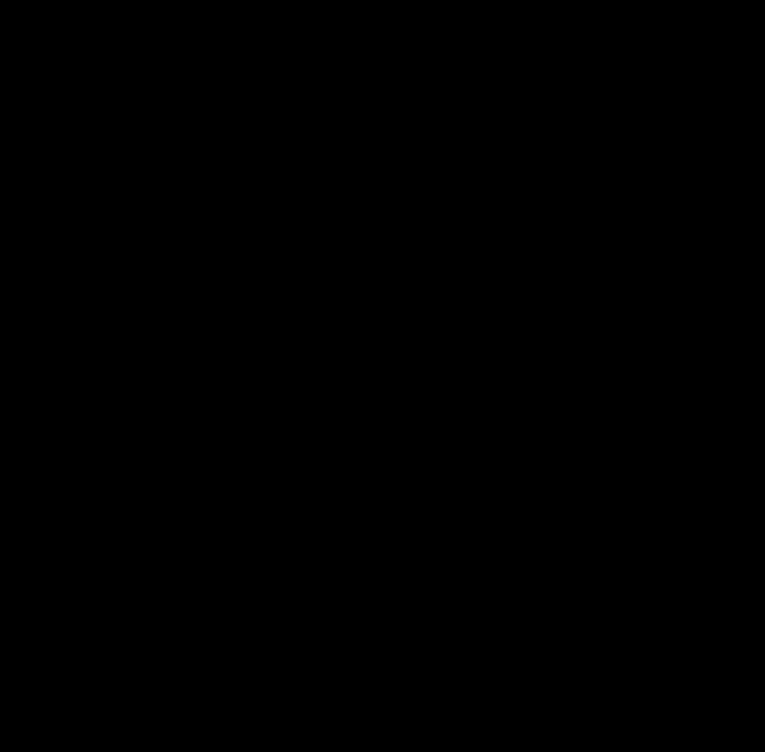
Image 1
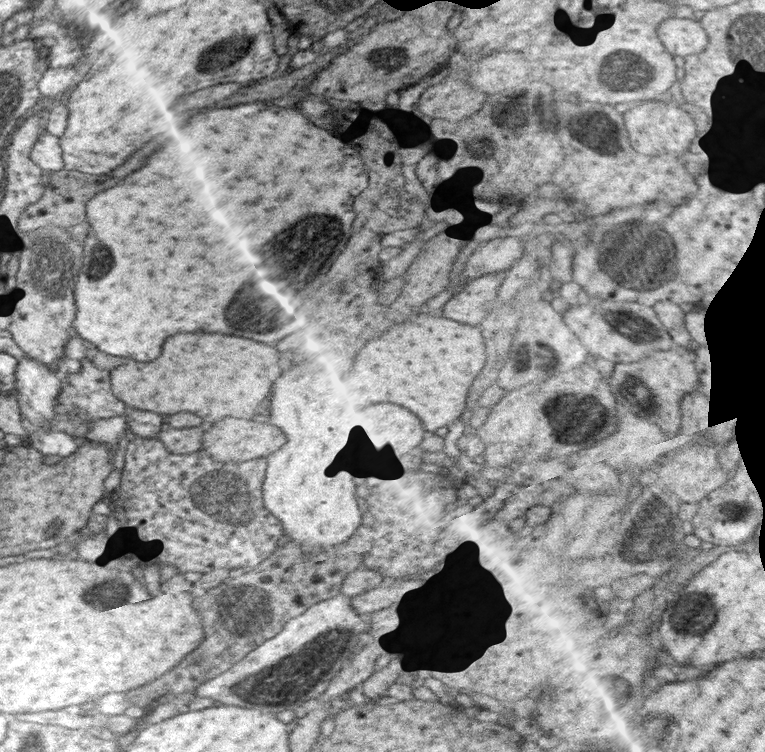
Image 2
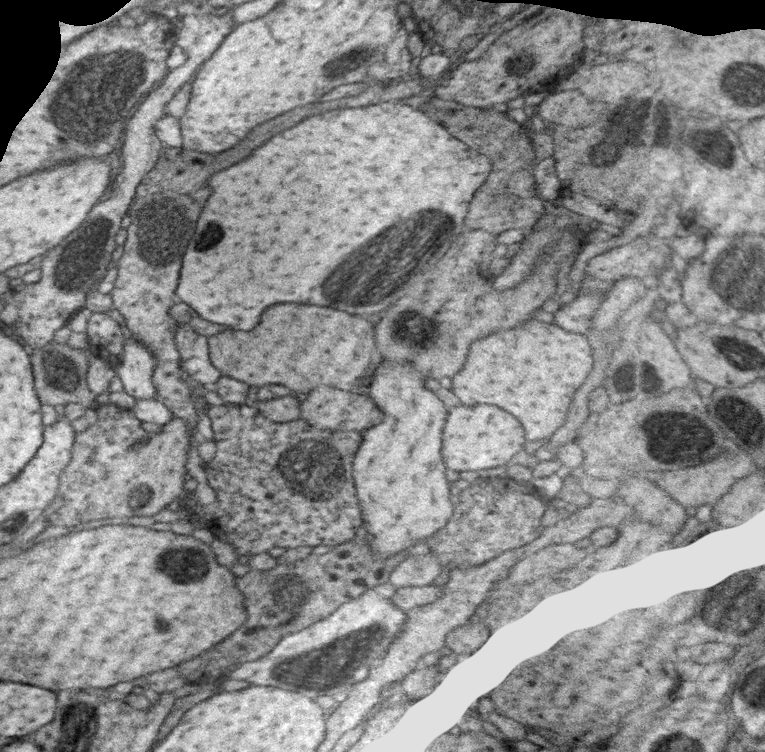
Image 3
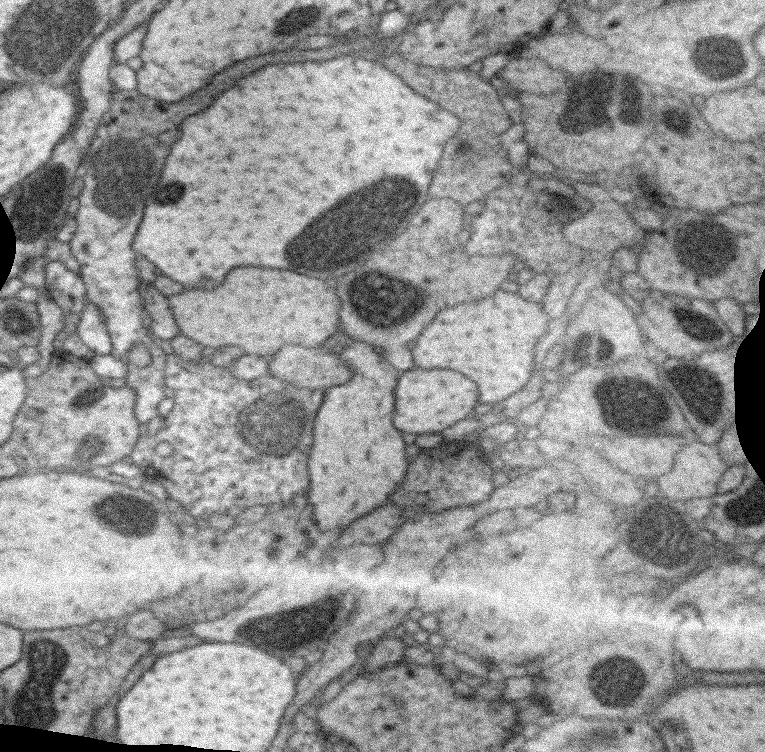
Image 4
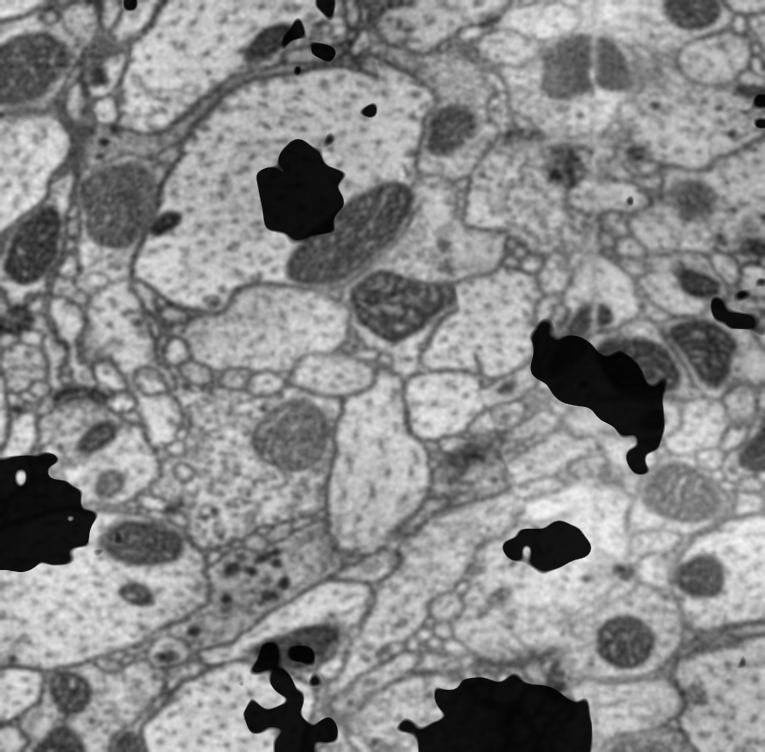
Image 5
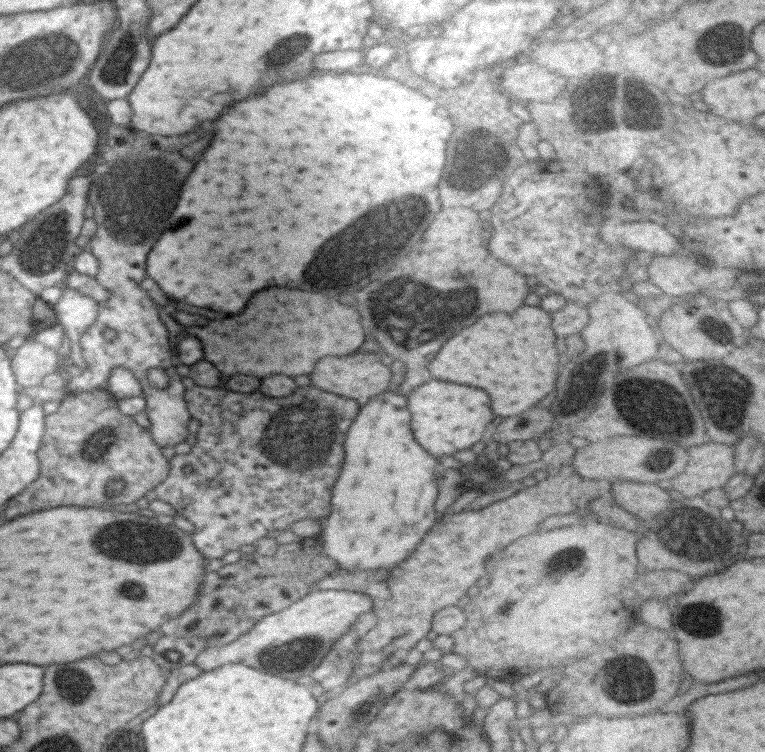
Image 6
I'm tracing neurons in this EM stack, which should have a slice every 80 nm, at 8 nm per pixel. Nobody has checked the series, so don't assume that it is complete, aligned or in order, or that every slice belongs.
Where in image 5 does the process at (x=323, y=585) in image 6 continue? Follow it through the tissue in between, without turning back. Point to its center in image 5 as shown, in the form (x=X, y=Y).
(x=376, y=567)

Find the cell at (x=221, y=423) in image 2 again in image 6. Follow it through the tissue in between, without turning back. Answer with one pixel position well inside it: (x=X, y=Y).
(x=359, y=377)

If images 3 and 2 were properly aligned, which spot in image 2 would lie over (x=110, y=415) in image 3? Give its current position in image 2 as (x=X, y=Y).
(x=17, y=452)

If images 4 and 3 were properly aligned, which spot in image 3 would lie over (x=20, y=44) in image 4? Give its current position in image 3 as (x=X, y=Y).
(x=65, y=107)

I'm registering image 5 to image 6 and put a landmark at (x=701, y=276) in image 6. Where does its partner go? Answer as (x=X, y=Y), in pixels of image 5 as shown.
(x=682, y=236)

